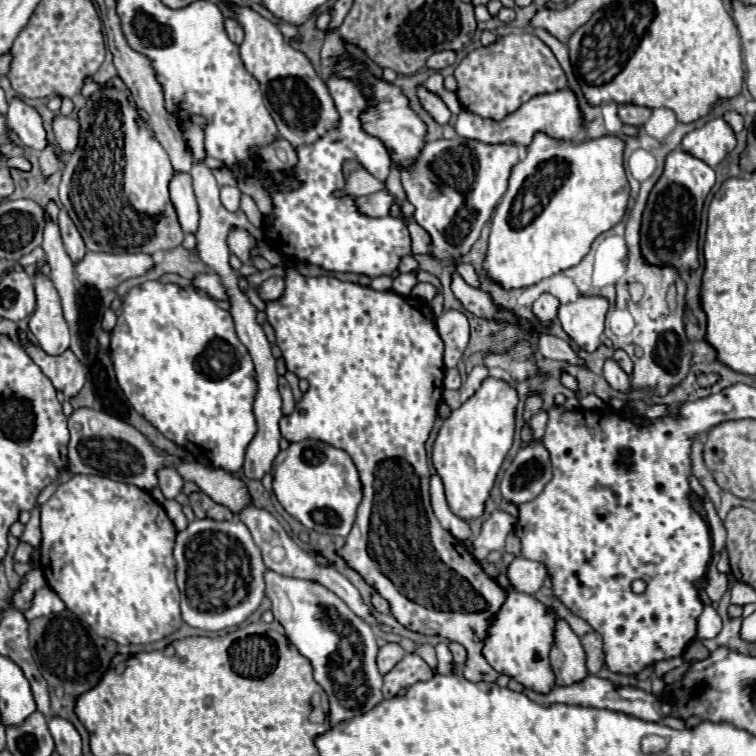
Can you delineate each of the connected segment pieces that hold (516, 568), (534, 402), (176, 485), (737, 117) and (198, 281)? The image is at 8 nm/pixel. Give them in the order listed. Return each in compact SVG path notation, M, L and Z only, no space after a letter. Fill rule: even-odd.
M516 557L508 567L508 577L510 577L510 583L520 593L534 595L536 591L540 591L544 579L548 577L548 569L542 563L536 563L524 557Z
M532 393L528 399L526 399L526 413L524 413L524 419L528 421L534 413L538 413L542 409L542 397Z
M172 467L160 469L160 471L158 471L158 479L160 479L160 491L164 493L166 499L174 499L174 497L182 491L184 481L182 481L180 475L176 473L176 469L172 469Z
M728 111L728 113L724 115L724 119L726 119L726 123L734 129L734 133L740 133L740 131L744 129L744 117L742 117L740 113L736 113L736 111Z
M216 273L198 275L198 277L194 279L194 285L200 287L204 293L208 293L208 295L210 295L212 299L216 299L216 301L226 299L226 289L222 287L222 283L220 283L220 279L218 279Z

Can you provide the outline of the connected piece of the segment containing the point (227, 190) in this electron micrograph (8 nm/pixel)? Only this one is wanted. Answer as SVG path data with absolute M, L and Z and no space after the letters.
M222 187L220 191L220 199L222 199L222 205L228 209L228 211L238 211L238 203L240 203L240 189L238 187Z

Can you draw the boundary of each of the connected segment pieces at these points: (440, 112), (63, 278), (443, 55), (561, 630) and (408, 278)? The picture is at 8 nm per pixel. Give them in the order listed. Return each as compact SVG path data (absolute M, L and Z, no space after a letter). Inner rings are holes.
M418 87L418 99L420 99L422 107L428 111L428 115L430 115L438 125L446 125L446 123L450 121L450 115L452 115L452 113L450 113L450 109L444 105L444 101L442 101L438 95L426 91L424 87Z
M46 221L42 249L44 249L48 265L50 265L50 278L54 281L54 287L58 289L60 299L62 299L64 317L66 317L72 333L76 333L76 329L78 329L76 327L76 321L78 321L76 302L80 283L77 279L74 264L62 247L58 225L52 223L52 221Z
M440 51L440 53L434 53L434 55L428 57L426 67L428 69L434 69L434 71L440 71L440 69L452 65L454 59L456 59L456 53L454 51Z
M558 615L554 625L554 645L550 651L550 665L556 675L556 685L570 685L588 675L580 639L570 629L570 625Z
M416 269L416 271L410 271L410 273L406 273L406 275L398 275L398 277L394 279L394 283L392 283L392 291L398 293L398 295L410 295L412 287L418 283L416 273L418 273L418 269Z

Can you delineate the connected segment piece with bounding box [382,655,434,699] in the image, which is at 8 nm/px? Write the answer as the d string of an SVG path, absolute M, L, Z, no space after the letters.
M404 655L404 659L400 663L396 663L396 667L384 675L384 699L396 697L400 691L408 689L410 685L418 683L418 681L428 681L430 677L434 677L434 673L430 671L430 667L422 661L422 657L418 655Z

